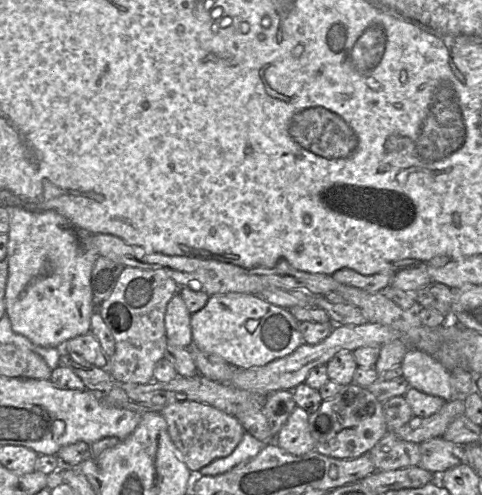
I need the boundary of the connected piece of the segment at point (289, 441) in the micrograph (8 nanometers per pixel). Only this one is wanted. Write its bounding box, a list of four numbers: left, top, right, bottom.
[275,406,314,455]

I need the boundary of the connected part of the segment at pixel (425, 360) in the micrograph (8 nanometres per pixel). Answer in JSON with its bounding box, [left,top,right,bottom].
[401,348,454,401]

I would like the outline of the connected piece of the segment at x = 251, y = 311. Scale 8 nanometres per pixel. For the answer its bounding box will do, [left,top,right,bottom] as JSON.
[190,292,303,369]

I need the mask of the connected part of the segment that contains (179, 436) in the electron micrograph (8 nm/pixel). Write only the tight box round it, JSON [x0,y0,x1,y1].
[160,400,246,472]

